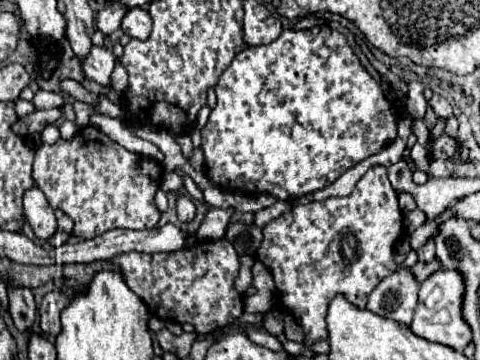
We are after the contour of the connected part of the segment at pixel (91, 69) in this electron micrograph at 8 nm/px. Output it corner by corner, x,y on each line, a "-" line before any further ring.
92,46
92,54
88,54
88,58
82,62
82,70
86,78
102,86
110,86
110,76
114,72
114,66
116,66
114,54
104,46
102,48

